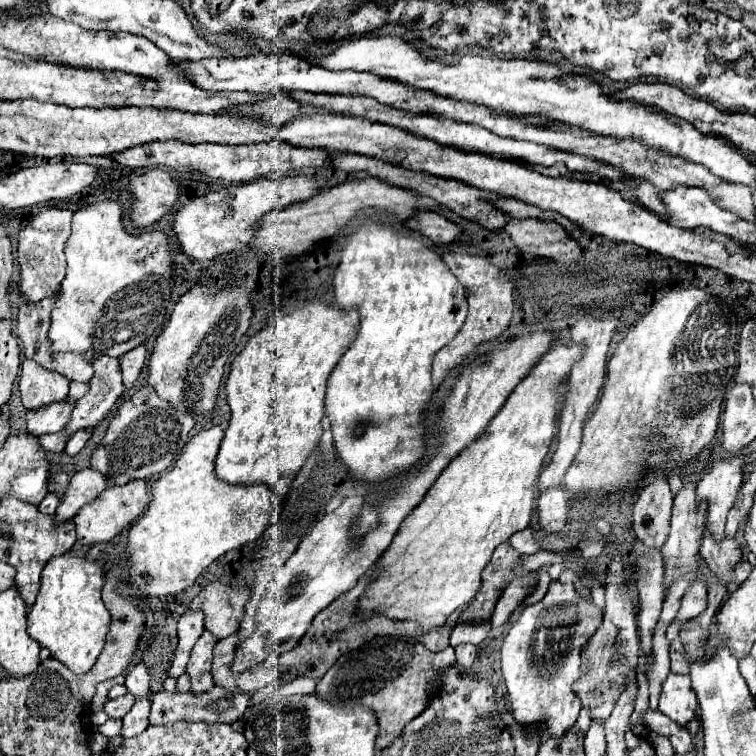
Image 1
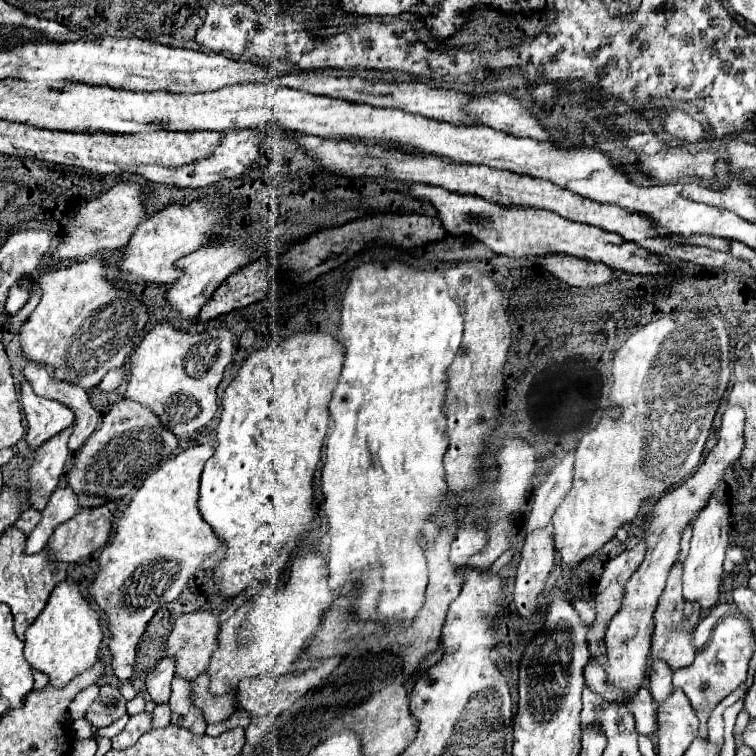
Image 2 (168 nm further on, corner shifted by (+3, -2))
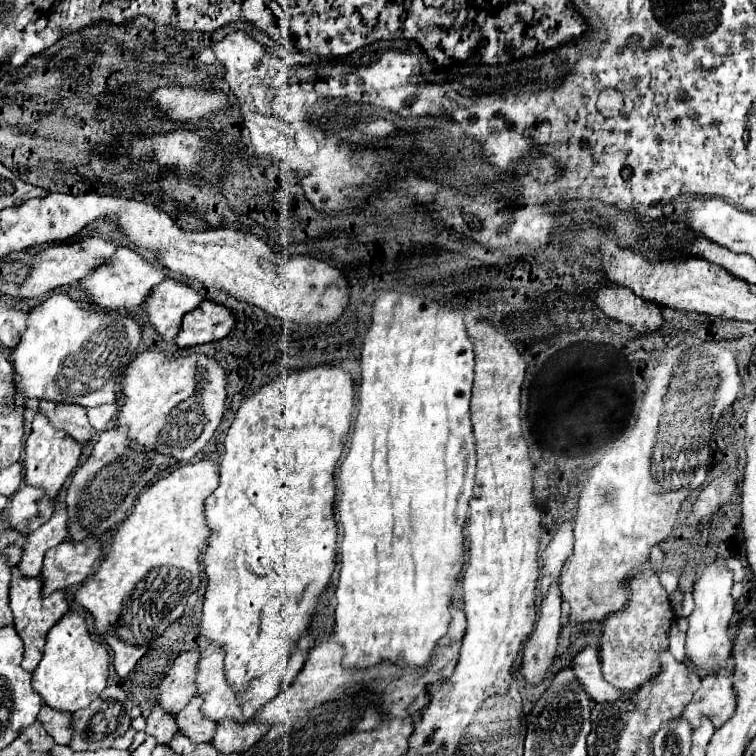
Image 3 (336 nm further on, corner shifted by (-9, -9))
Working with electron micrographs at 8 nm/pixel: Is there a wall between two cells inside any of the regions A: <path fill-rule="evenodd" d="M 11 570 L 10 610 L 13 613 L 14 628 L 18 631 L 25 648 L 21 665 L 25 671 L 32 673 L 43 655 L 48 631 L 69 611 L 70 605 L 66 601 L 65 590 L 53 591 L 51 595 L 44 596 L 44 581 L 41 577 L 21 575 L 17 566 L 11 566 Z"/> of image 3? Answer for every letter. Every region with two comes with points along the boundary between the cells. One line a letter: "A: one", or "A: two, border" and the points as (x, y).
A: one

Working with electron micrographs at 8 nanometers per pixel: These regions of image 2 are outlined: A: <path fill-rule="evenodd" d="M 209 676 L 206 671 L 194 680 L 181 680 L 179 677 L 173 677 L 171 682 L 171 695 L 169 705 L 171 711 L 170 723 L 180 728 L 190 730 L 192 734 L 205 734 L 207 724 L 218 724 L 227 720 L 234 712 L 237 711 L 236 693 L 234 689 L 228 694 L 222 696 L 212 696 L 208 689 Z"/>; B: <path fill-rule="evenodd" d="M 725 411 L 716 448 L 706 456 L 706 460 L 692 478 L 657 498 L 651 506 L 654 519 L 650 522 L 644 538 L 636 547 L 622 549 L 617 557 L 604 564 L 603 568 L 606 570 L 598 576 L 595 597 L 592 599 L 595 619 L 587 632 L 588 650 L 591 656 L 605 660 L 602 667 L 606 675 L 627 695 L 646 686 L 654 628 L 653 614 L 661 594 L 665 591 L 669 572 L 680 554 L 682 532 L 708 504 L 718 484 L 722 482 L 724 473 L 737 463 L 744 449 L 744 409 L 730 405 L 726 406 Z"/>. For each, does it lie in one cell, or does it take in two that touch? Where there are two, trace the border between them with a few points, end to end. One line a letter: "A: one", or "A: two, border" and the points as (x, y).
A: two, border (191, 681), (188, 693), (192, 705), (203, 717), (206, 724)
B: two, border (643, 538), (643, 560), (624, 585), (620, 609), (612, 617), (605, 631), (604, 659)

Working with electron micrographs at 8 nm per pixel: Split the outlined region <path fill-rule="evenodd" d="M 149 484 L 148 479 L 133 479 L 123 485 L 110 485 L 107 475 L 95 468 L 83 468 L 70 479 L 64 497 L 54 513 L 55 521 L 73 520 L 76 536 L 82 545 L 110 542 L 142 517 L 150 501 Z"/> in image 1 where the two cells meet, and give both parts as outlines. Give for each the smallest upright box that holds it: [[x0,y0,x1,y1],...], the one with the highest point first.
[[54,467,109,521],[72,479,150,546]]

